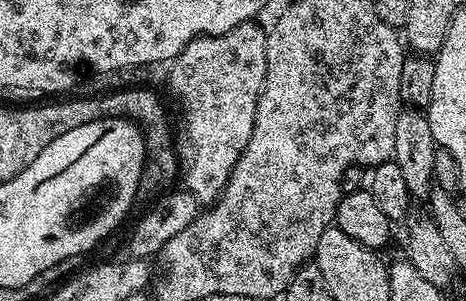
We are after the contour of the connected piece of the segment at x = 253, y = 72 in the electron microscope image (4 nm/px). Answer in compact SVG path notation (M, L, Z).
M259 21L242 23L224 35L202 35L189 45L170 64L171 76L167 83L183 110L183 128L177 131L175 149L179 152L179 174L182 186L200 204L210 205L225 189L249 137L253 133L253 121L257 113L257 101L267 72L267 31Z

